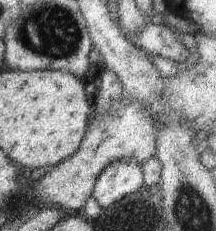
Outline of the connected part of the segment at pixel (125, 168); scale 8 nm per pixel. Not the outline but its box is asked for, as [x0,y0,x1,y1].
[92,159,144,207]

